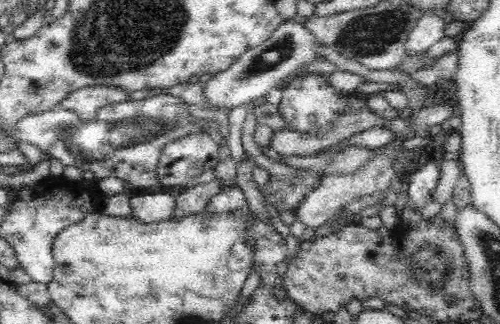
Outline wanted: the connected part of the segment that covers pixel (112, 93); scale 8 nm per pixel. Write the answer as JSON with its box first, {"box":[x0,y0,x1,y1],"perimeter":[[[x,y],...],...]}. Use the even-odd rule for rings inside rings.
{"box":[61,86,129,121],"perimeter":[[[93,86],[68,95],[62,100],[61,106],[73,111],[81,121],[89,121],[97,118],[97,112],[106,105],[121,103],[128,99],[129,95],[119,88],[105,86]]]}

